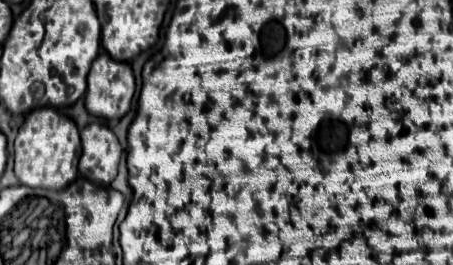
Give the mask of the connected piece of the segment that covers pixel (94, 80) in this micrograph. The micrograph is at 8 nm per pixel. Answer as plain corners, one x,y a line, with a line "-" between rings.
101,53
89,71
85,107
91,115
103,119
121,119
135,95
135,77
127,63

